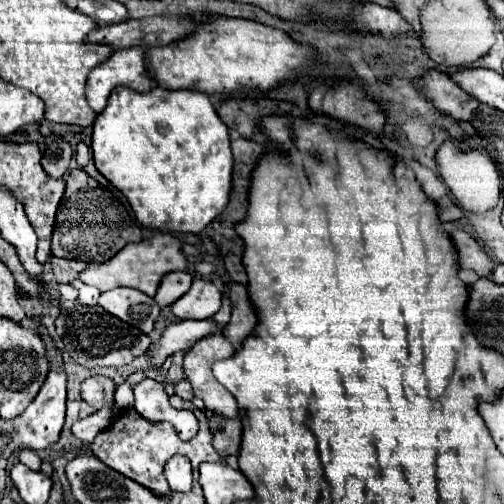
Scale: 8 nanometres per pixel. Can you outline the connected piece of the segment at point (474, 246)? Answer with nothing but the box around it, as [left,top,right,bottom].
[450,230,494,278]

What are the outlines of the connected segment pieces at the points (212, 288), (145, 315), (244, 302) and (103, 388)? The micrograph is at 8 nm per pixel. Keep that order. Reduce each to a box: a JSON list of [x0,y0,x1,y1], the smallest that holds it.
[[170,276,222,320],[98,288,160,334],[222,282,258,344],[82,376,116,410]]

